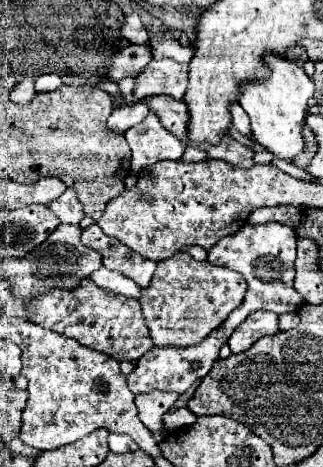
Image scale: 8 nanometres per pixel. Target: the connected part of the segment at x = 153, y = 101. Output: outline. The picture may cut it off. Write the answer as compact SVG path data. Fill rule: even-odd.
M150 96L138 102L120 102L116 104L116 108L134 106L134 104L146 104L158 116L164 128L168 128L176 138L184 140L184 124L188 122L188 112L182 100L174 100L172 96Z

